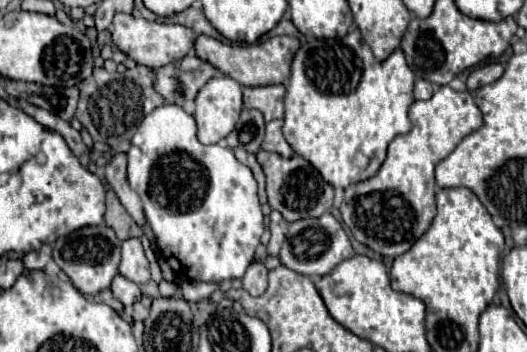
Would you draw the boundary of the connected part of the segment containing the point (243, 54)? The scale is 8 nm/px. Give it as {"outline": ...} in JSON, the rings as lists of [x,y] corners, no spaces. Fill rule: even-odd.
{"outline":[[[199,34],[193,44],[195,56],[207,60],[209,64],[215,64],[219,72],[231,76],[241,86],[283,84],[291,76],[291,62],[297,48],[299,48],[299,40],[295,36],[273,36],[257,44],[223,44],[211,36]]]}

